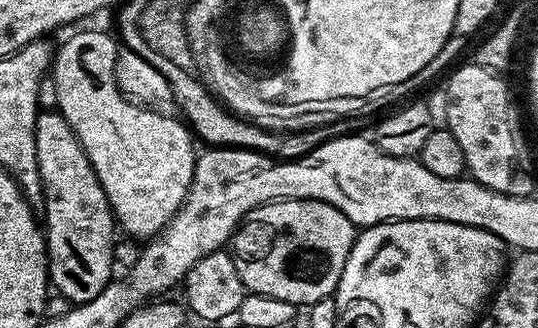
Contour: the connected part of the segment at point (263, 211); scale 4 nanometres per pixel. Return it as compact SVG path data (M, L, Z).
M275 200L272 204L261 204L255 210L243 217L237 229L233 231L231 237L231 255L233 261L237 263L239 270L239 278L245 280L246 289L252 290L259 296L270 296L271 298L283 298L283 302L291 302L298 306L308 306L316 302L319 296L333 296L343 266L349 257L349 249L351 242L356 240L358 229L352 224L345 215L341 213L335 206L331 206L327 202L319 202L318 200Z

